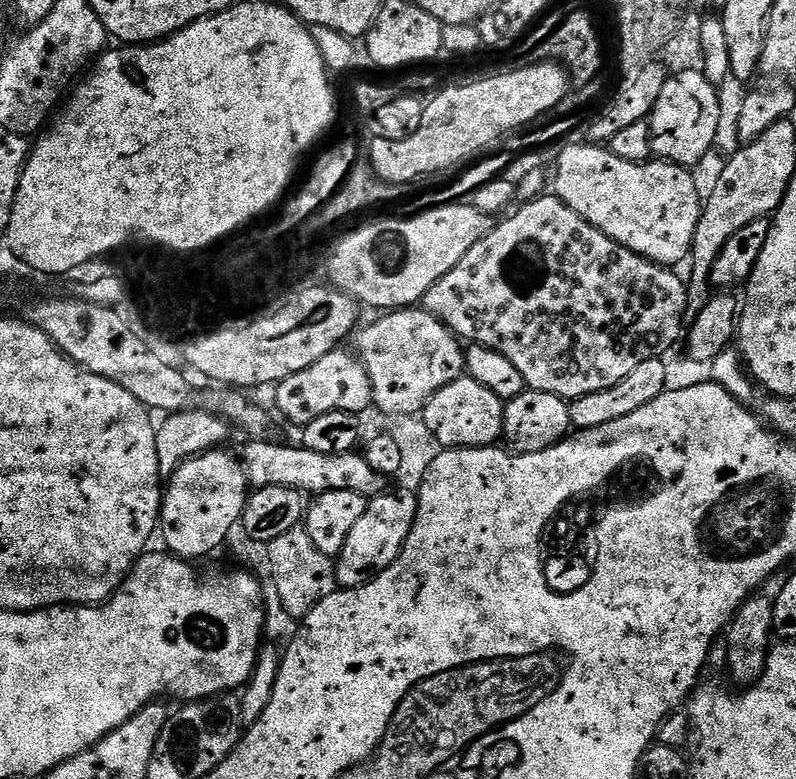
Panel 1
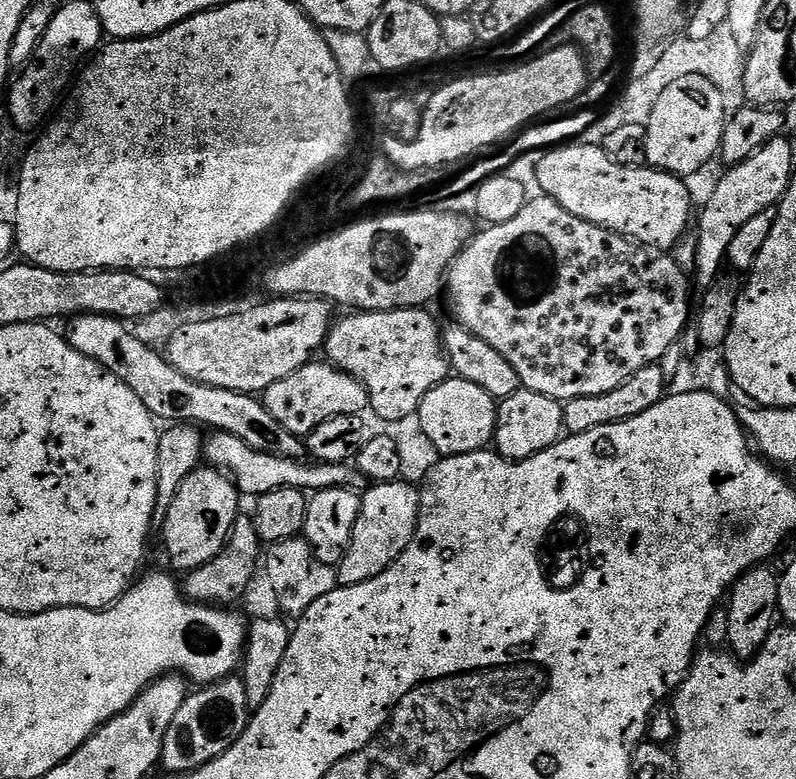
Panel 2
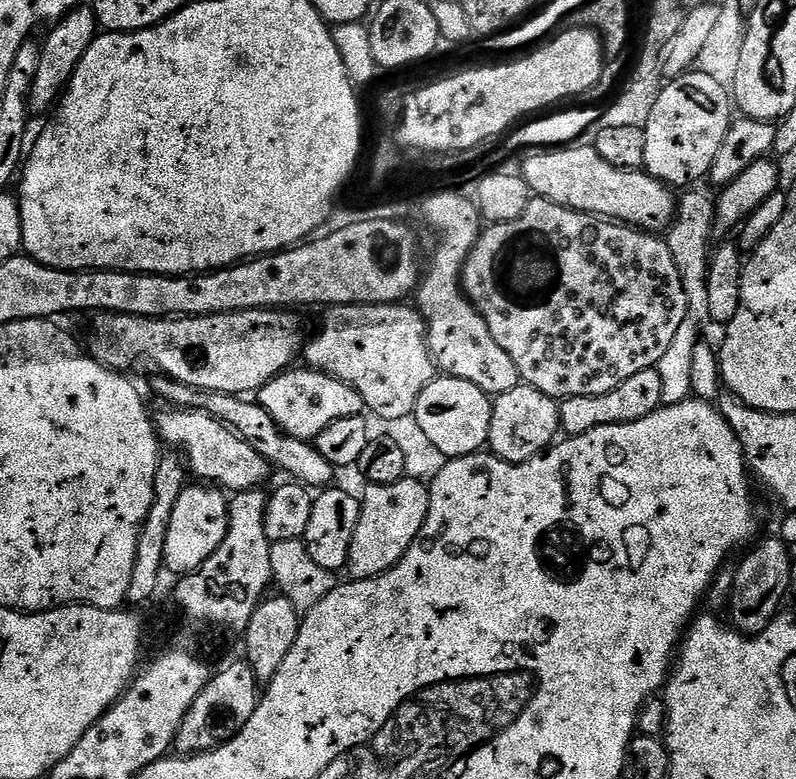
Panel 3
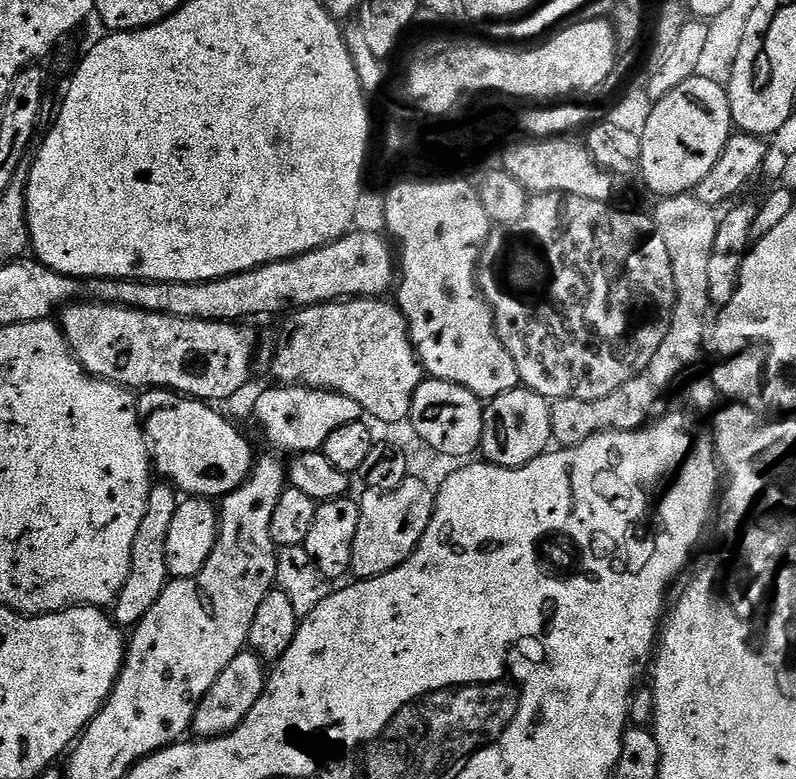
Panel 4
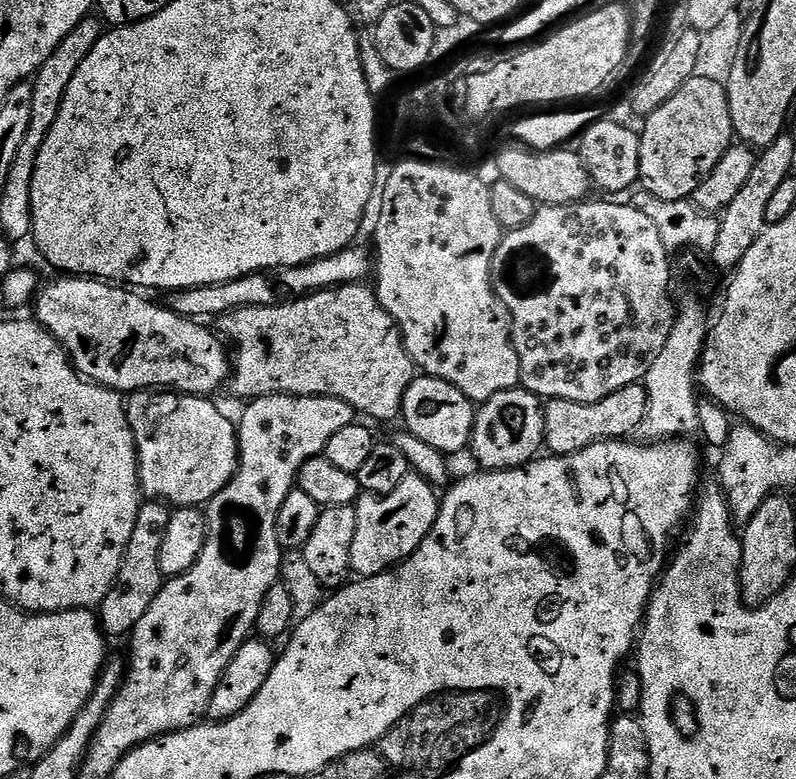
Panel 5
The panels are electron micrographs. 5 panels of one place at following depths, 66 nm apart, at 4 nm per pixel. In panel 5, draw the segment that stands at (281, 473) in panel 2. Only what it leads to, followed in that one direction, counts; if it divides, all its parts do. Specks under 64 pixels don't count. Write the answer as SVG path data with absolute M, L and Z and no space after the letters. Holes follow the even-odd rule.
M145 390L127 397L128 421L134 430L140 463L140 490L149 501L200 508L234 478L240 461L238 428L212 402L171 390Z

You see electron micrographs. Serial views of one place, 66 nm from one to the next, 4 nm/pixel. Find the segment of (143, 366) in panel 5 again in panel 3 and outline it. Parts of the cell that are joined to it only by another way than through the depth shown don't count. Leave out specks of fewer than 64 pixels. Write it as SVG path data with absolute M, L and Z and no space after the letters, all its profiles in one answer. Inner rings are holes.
M259 308L245 312L227 312L217 316L185 316L183 318L161 318L151 320L145 316L127 316L117 312L102 312L92 324L92 337L88 340L87 351L93 360L102 366L114 368L124 374L135 364L145 360L157 368L157 373L167 379L177 380L203 392L221 392L231 396L259 393L275 376L289 371L297 363L306 343L304 324L292 310Z

